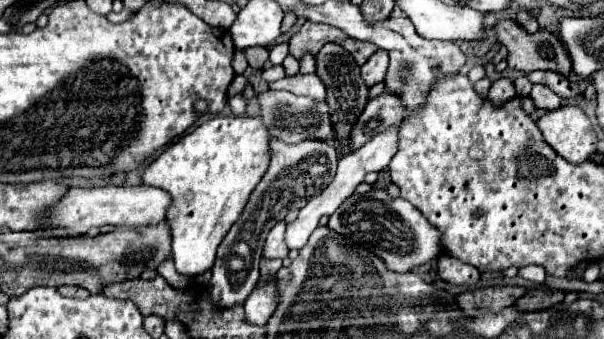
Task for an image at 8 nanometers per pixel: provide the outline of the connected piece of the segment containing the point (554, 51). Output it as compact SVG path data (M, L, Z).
M498 20L494 24L494 34L496 38L508 48L508 66L520 72L534 72L534 70L554 70L560 72L564 76L570 76L572 72L572 60L568 56L568 50L564 48L564 44L560 44L558 36L546 28L540 28L536 34L528 34L524 26L520 26L514 20Z

